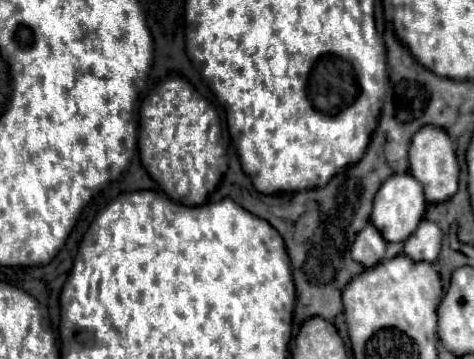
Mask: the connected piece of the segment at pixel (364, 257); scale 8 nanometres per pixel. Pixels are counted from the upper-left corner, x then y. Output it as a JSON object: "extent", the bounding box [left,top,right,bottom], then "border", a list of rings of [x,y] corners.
{"extent":[351,223,387,267],"border":[[[367,223],[367,227],[357,233],[357,239],[351,247],[351,255],[361,265],[375,267],[385,257],[385,245],[387,241],[381,239],[381,233],[371,223]]]}

